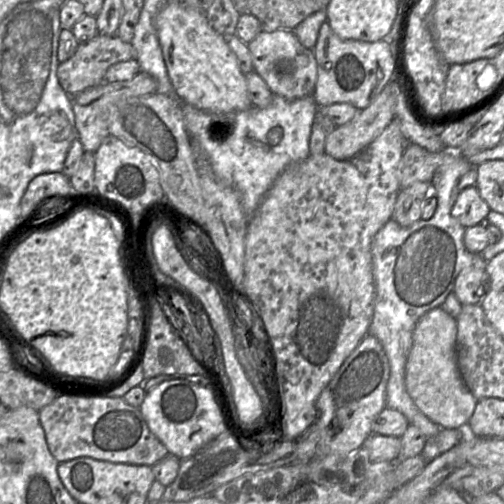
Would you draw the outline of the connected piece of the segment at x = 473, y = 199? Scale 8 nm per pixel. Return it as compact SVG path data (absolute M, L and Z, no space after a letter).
M476 186L461 190L452 207L451 215L467 228L487 222L487 215L491 211Z

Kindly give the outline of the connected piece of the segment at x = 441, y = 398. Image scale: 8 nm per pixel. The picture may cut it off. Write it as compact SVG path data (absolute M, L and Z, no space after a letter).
M441 306L426 312L413 330L405 385L416 406L441 428L466 429L478 400L465 385L456 359L457 324Z

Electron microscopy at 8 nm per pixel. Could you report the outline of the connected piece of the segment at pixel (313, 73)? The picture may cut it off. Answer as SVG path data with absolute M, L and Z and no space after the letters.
M293 30L261 31L247 44L254 71L265 81L274 95L287 100L313 95L318 77L317 62L312 49L304 47Z

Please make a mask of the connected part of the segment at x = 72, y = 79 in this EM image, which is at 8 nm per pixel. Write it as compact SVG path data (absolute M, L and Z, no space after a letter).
M97 34L91 40L78 45L75 53L57 67L57 78L62 89L74 96L83 90L104 82L107 69L118 62L135 59L136 53L131 43L123 42L117 36Z

